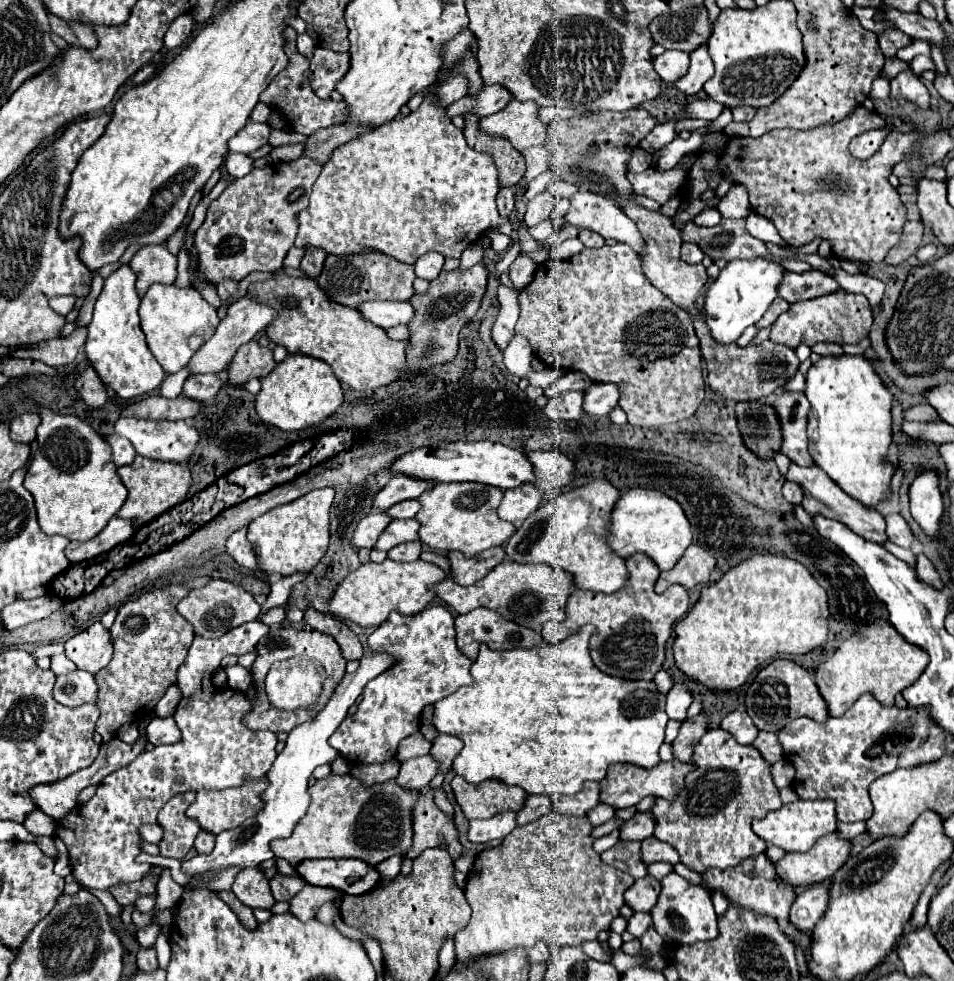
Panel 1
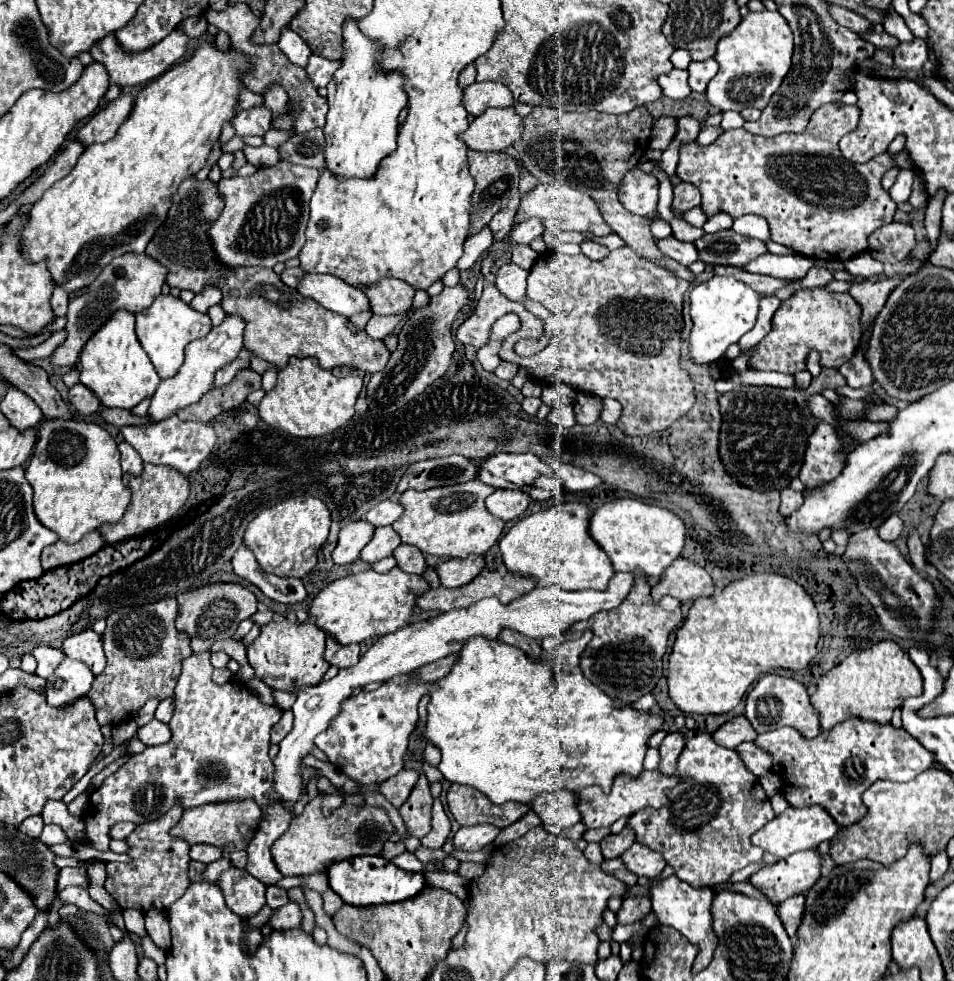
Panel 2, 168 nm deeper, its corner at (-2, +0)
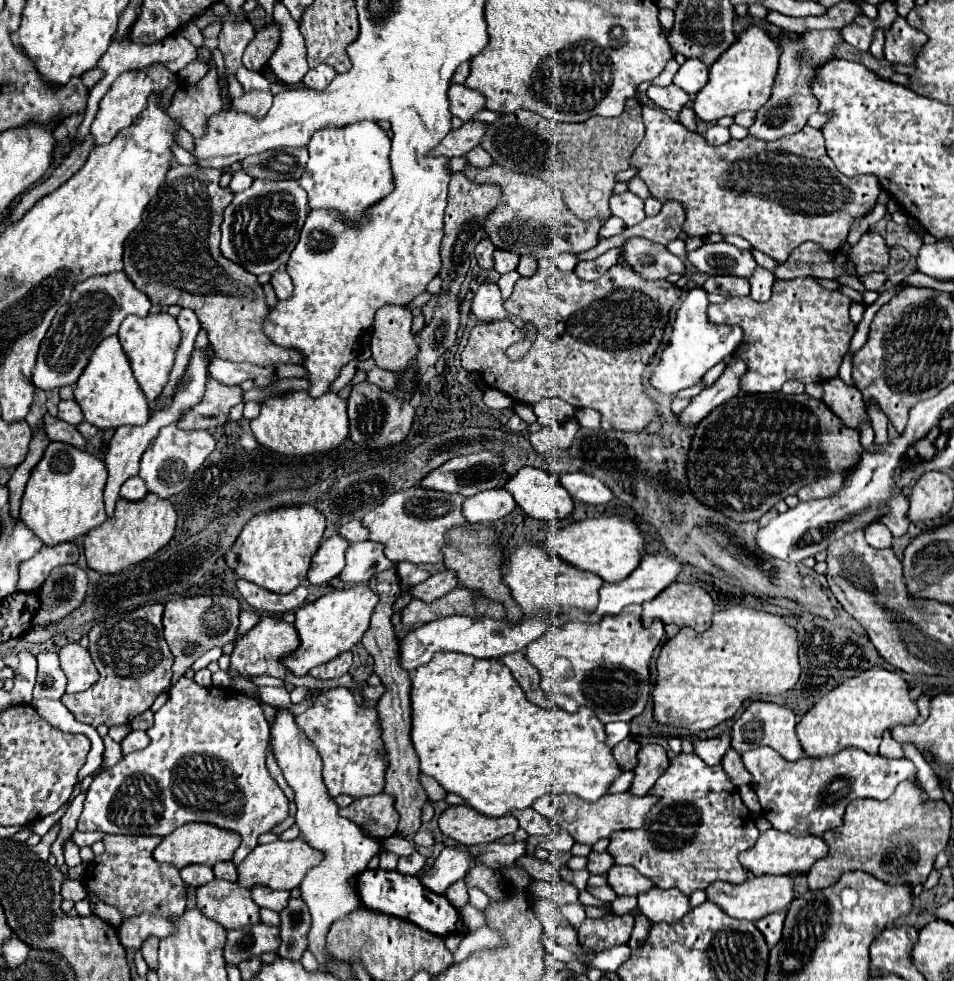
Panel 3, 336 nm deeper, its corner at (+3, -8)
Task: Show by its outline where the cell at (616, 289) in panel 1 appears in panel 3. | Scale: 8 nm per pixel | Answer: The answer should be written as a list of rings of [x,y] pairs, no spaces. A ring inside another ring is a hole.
[[[624,260],[614,264],[602,278],[594,282],[580,280],[574,272],[564,274],[556,266],[546,270],[536,270],[530,278],[520,278],[510,294],[506,308],[510,316],[522,318],[530,324],[536,324],[536,340],[530,354],[522,360],[512,362],[506,358],[504,350],[514,344],[520,334],[514,328],[510,318],[496,320],[490,324],[476,324],[470,330],[468,344],[462,352],[462,366],[468,372],[478,372],[488,384],[488,388],[506,392],[516,402],[536,404],[542,398],[562,398],[574,408],[594,408],[602,414],[604,430],[622,430],[622,432],[642,432],[646,424],[652,424],[658,418],[658,402],[648,398],[642,386],[642,376],[648,364],[654,360],[658,348],[662,346],[664,328],[668,324],[668,314],[674,302],[680,298],[682,290],[668,280],[642,280],[634,268],[630,268]]]

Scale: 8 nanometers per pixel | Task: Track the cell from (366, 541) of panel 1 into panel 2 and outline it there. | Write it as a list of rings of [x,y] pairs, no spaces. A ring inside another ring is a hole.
[[[363,520],[359,522],[351,522],[347,526],[343,526],[339,530],[339,540],[335,550],[331,552],[331,558],[337,566],[343,564],[351,564],[359,558],[359,552],[363,550],[363,546],[371,540],[371,534],[375,532],[375,528],[371,528],[371,524],[363,524]]]

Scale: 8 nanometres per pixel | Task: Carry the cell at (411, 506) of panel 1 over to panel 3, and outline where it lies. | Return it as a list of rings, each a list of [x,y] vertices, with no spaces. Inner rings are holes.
[[[352,520],[348,524],[344,524],[340,528],[340,536],[344,536],[350,542],[360,542],[360,540],[368,540],[368,528],[360,522],[360,520]]]

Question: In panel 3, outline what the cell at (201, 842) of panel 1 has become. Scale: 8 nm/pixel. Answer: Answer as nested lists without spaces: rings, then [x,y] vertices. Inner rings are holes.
[[[188,864],[186,868],[182,868],[180,872],[182,880],[186,882],[186,886],[202,886],[202,884],[208,884],[210,880],[214,880],[214,872],[212,872],[212,866],[206,866],[206,864]]]

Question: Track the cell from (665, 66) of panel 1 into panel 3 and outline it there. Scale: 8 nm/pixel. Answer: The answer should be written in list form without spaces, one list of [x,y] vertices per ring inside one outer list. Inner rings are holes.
[[[676,84],[670,86],[650,86],[648,88],[648,96],[664,110],[672,110],[672,112],[680,112],[684,108],[684,104],[688,102],[688,94],[682,92]]]

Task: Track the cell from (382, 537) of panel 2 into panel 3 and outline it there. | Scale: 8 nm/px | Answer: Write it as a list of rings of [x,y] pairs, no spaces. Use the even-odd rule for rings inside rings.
[[[366,540],[366,542],[350,544],[346,552],[346,566],[340,572],[340,578],[344,582],[360,584],[360,582],[368,582],[370,576],[384,572],[386,568],[392,568],[392,566],[394,562],[390,562],[384,556],[382,544]]]

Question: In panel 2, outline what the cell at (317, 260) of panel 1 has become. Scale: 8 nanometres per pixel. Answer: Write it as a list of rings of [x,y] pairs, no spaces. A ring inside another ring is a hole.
[[[285,268],[283,272],[281,272],[281,282],[285,284],[285,286],[291,286],[291,288],[295,288],[295,284],[299,284],[299,276],[303,276],[305,272],[301,270],[301,268]]]

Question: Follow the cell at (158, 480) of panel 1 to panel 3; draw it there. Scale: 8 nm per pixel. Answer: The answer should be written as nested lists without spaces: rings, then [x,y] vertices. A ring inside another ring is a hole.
[[[148,492],[138,502],[128,502],[118,498],[114,516],[108,518],[106,524],[102,524],[100,528],[90,530],[84,538],[84,554],[88,566],[100,574],[116,574],[130,564],[138,564],[154,556],[174,536],[176,518],[178,514],[172,502],[168,498],[160,500],[160,496],[154,496],[152,492]]]

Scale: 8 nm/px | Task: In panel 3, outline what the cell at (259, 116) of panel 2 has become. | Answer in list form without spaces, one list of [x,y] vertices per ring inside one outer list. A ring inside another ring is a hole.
[[[260,90],[246,92],[244,96],[232,100],[232,108],[236,112],[244,112],[244,114],[250,114],[254,118],[264,118],[266,112],[270,110],[270,106],[272,106],[272,94],[260,92]]]

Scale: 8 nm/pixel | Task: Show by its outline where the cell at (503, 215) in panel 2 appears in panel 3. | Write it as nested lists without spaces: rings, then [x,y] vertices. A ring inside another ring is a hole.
[[[488,236],[480,240],[480,244],[478,244],[476,250],[474,250],[474,256],[476,256],[476,260],[478,260],[478,264],[480,264],[482,268],[490,270],[490,268],[494,266],[494,258],[492,258],[494,250],[496,250],[496,248],[494,248],[494,244],[490,244],[490,238],[488,238]]]

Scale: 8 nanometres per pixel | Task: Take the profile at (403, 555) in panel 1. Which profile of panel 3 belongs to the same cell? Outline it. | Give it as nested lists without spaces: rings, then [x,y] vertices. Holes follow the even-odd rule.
[[[398,562],[396,564],[396,572],[398,572],[400,582],[406,584],[406,586],[420,584],[430,576],[426,570],[420,570],[416,564],[410,564],[410,562]]]

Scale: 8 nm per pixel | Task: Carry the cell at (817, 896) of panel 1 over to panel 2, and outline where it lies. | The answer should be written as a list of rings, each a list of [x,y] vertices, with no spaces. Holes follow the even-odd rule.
[[[793,896],[791,900],[785,900],[783,904],[779,904],[779,908],[777,908],[777,916],[783,922],[783,928],[791,940],[795,940],[799,920],[803,918],[803,900],[805,900],[805,896]]]

